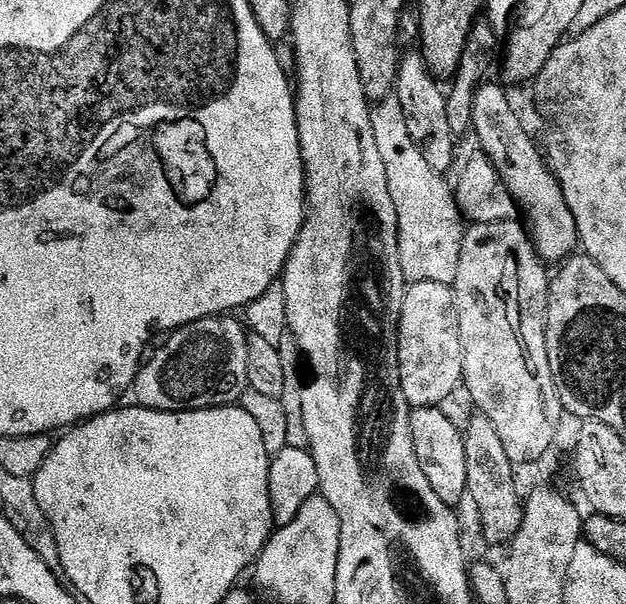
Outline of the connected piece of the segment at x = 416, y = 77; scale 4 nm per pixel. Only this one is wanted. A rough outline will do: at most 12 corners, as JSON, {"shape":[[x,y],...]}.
{"shape":[[405,51],[395,93],[435,172],[448,174],[458,137],[448,97],[419,51]]}

